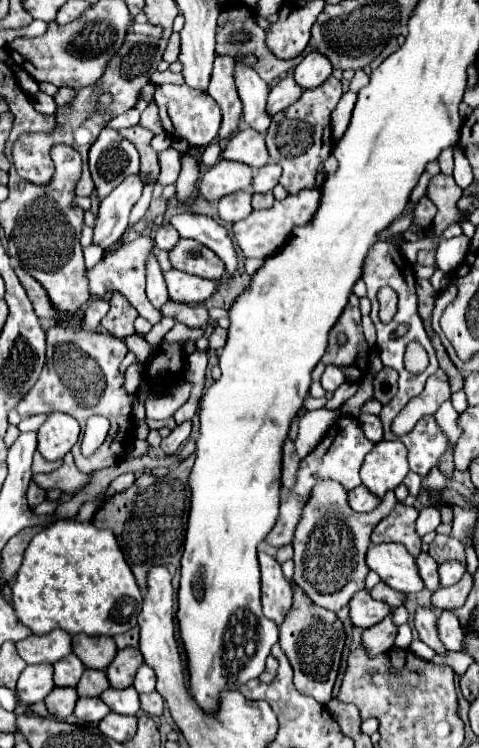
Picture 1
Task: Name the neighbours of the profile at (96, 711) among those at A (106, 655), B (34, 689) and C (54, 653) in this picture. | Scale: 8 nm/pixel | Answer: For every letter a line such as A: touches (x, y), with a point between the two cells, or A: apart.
A: apart
B: apart
C: apart

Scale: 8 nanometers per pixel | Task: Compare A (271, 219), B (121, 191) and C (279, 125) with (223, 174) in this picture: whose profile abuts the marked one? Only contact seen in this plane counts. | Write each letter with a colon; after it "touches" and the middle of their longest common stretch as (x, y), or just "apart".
A: apart
B: apart
C: apart

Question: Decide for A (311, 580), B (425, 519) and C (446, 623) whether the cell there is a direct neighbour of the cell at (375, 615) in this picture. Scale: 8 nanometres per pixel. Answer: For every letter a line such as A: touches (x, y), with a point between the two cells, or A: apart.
A: touches (353, 595)
B: apart
C: apart

